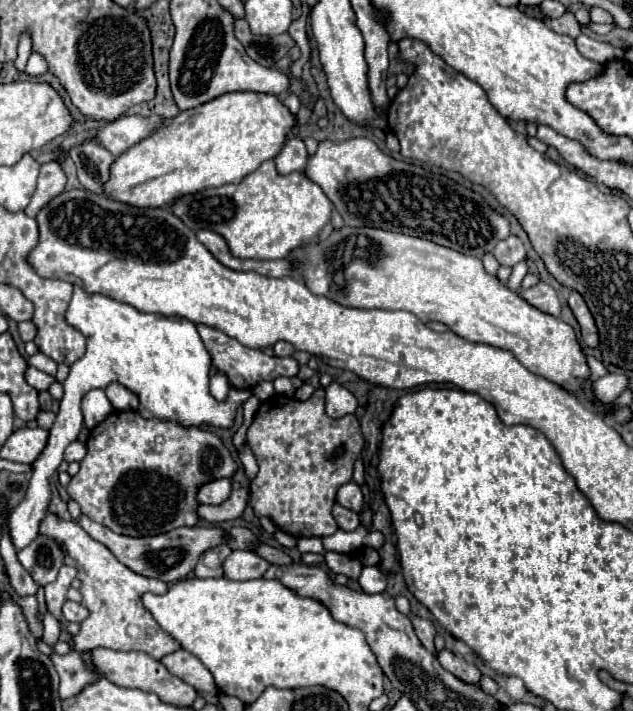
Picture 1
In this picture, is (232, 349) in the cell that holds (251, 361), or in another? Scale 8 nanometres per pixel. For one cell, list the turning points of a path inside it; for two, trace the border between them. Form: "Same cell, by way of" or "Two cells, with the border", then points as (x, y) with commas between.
Same cell, by way of (242, 358)

